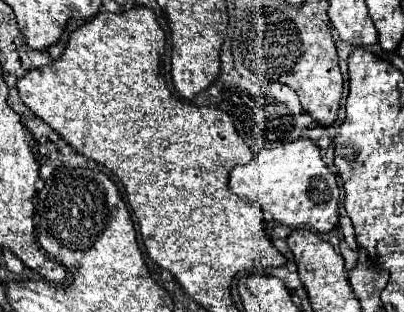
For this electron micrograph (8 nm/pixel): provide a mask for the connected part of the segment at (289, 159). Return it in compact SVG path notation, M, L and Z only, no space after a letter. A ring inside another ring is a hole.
M298 139L274 149L260 149L250 163L236 165L230 171L230 189L238 197L258 203L282 225L328 233L338 223L340 191L336 175L324 165L320 149L312 139Z

